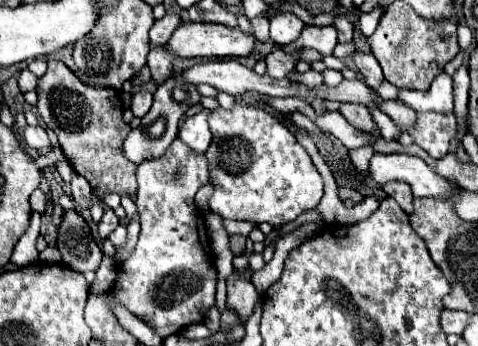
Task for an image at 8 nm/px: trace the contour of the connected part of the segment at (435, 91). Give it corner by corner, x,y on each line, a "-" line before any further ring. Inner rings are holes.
440,73
428,91
410,91
400,89
400,101
410,105
418,113
452,113
452,79
446,73

